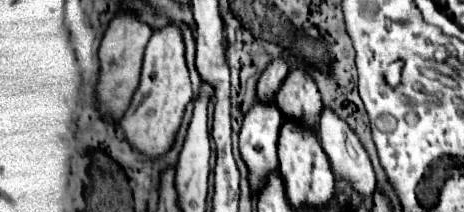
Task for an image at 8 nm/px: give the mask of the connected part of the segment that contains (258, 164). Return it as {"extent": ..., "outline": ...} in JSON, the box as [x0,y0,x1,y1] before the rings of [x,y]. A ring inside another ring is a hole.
{"extent":[239,100,283,194],"outline":[[[275,100],[271,104],[255,104],[251,112],[243,118],[239,148],[245,164],[251,172],[251,186],[255,194],[261,190],[265,176],[279,166],[277,160],[277,136],[283,118],[279,108],[275,108]]]}

